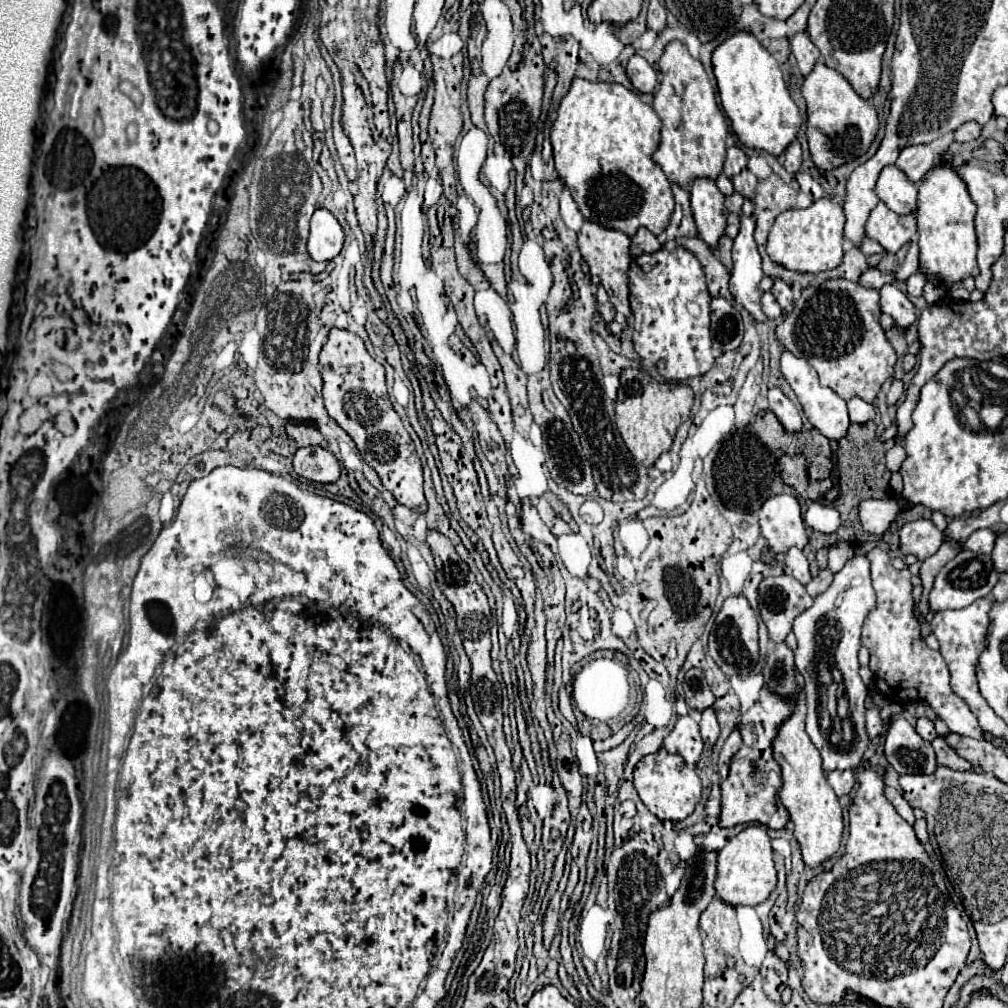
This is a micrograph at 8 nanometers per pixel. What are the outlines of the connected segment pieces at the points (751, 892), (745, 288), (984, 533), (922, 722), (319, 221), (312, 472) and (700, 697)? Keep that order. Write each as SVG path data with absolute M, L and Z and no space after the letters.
M757 825L745 827L717 855L717 879L715 879L717 895L727 905L733 905L733 907L759 905L769 899L775 885L777 885L777 871L775 871L775 863L773 863L771 839Z
M741 215L741 229L733 243L733 273L731 273L731 295L751 313L755 321L765 321L765 313L761 311L761 289L759 281L763 279L761 255L757 251L757 243L753 239L755 217Z
M977 529L971 533L971 537L963 543L965 549L975 551L975 553L991 553L995 545L995 533L989 529Z
M917 719L915 729L917 729L917 733L919 733L923 739L927 739L927 741L933 741L933 739L937 737L937 731L935 731L935 727L933 727L933 721L929 721L929 719Z
M317 209L311 217L311 235L309 235L309 255L315 261L331 261L339 255L343 247L343 229L335 215L329 209Z
M301 447L293 455L293 469L297 475L315 483L333 483L339 479L337 457L323 447Z
M693 667L685 673L685 681L683 681L683 689L685 689L685 699L687 699L687 705L697 709L697 711L703 711L707 707L711 707L715 703L715 697L705 681L705 675L701 669Z

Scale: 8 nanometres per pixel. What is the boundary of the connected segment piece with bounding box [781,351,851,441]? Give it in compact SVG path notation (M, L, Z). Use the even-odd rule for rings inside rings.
M783 351L783 355L781 355L781 373L787 379L787 383L791 385L791 389L795 391L799 403L803 405L803 411L805 411L805 417L809 419L809 423L813 427L817 427L827 439L835 439L835 441L843 439L847 435L849 425L851 425L845 399L841 399L833 389L821 387L817 381L815 369L811 369L811 365L807 365L807 361L797 359L795 355L791 355L787 351Z

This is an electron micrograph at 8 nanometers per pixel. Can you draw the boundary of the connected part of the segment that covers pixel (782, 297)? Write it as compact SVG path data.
M775 279L775 285L771 287L771 293L775 295L775 299L779 301L779 305L787 311L793 305L793 291L791 287L783 281L783 279Z

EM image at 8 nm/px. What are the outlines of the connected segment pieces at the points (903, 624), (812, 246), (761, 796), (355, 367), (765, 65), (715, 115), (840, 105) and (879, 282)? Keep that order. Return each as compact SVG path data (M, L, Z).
M875 547L867 553L871 563L871 579L873 589L877 593L875 609L865 617L861 643L867 645L871 653L869 667L875 673L875 691L893 703L909 703L909 701L927 701L935 715L957 735L967 735L973 739L983 739L983 729L979 729L977 717L969 709L969 705L953 693L949 685L949 671L939 651L933 651L925 645L919 633L919 621L915 615L913 601L913 585L911 571L905 567L897 571L891 565L889 553Z
M829 197L815 201L807 209L789 209L777 217L771 229L767 239L767 253L775 263L801 273L835 269L843 261L843 225L843 207L833 203Z
M767 687L761 689L755 705L743 713L739 721L739 731L743 737L743 747L735 753L729 775L721 783L721 815L719 827L735 827L741 823L763 823L769 829L785 829L789 823L789 813L779 801L781 787L781 767L773 757L773 741L777 737L779 725L793 713L793 699L777 695Z
M337 327L329 331L329 337L319 353L317 367L323 377L323 401L329 415L351 435L363 459L379 473L383 487L391 491L401 505L417 513L425 513L427 501L423 497L423 467L401 417L389 401L385 367L367 353L359 335Z
M739 31L713 51L713 71L723 111L727 113L731 129L739 141L745 147L761 149L775 157L785 153L785 149L795 141L803 119L785 87L775 57L761 47L755 35Z
M671 41L659 61L663 81L659 83L653 99L653 107L663 121L661 143L653 159L661 165L671 183L687 187L697 177L717 179L725 163L725 137L727 121L717 107L715 89L701 61L693 59L687 47L679 41Z
M823 61L815 65L815 69L805 77L801 93L807 101L807 139L813 163L819 169L835 169L843 163L849 163L863 155L871 141L877 135L879 119L871 101L861 99L849 85L849 81L829 69Z
M869 269L861 275L861 283L867 287L875 287L881 289L885 283L893 283L893 275L891 273L883 273L879 269Z

